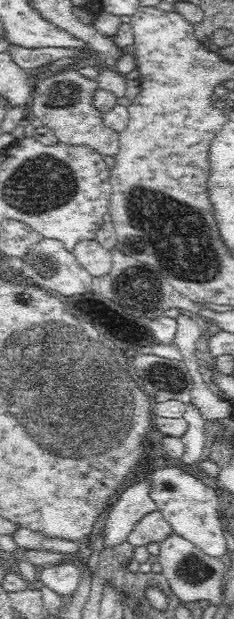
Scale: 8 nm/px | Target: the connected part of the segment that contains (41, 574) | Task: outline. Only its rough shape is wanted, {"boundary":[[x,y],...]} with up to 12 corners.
{"boundary":[[63,561],[37,570],[39,585],[58,596],[78,588],[82,568]]}

